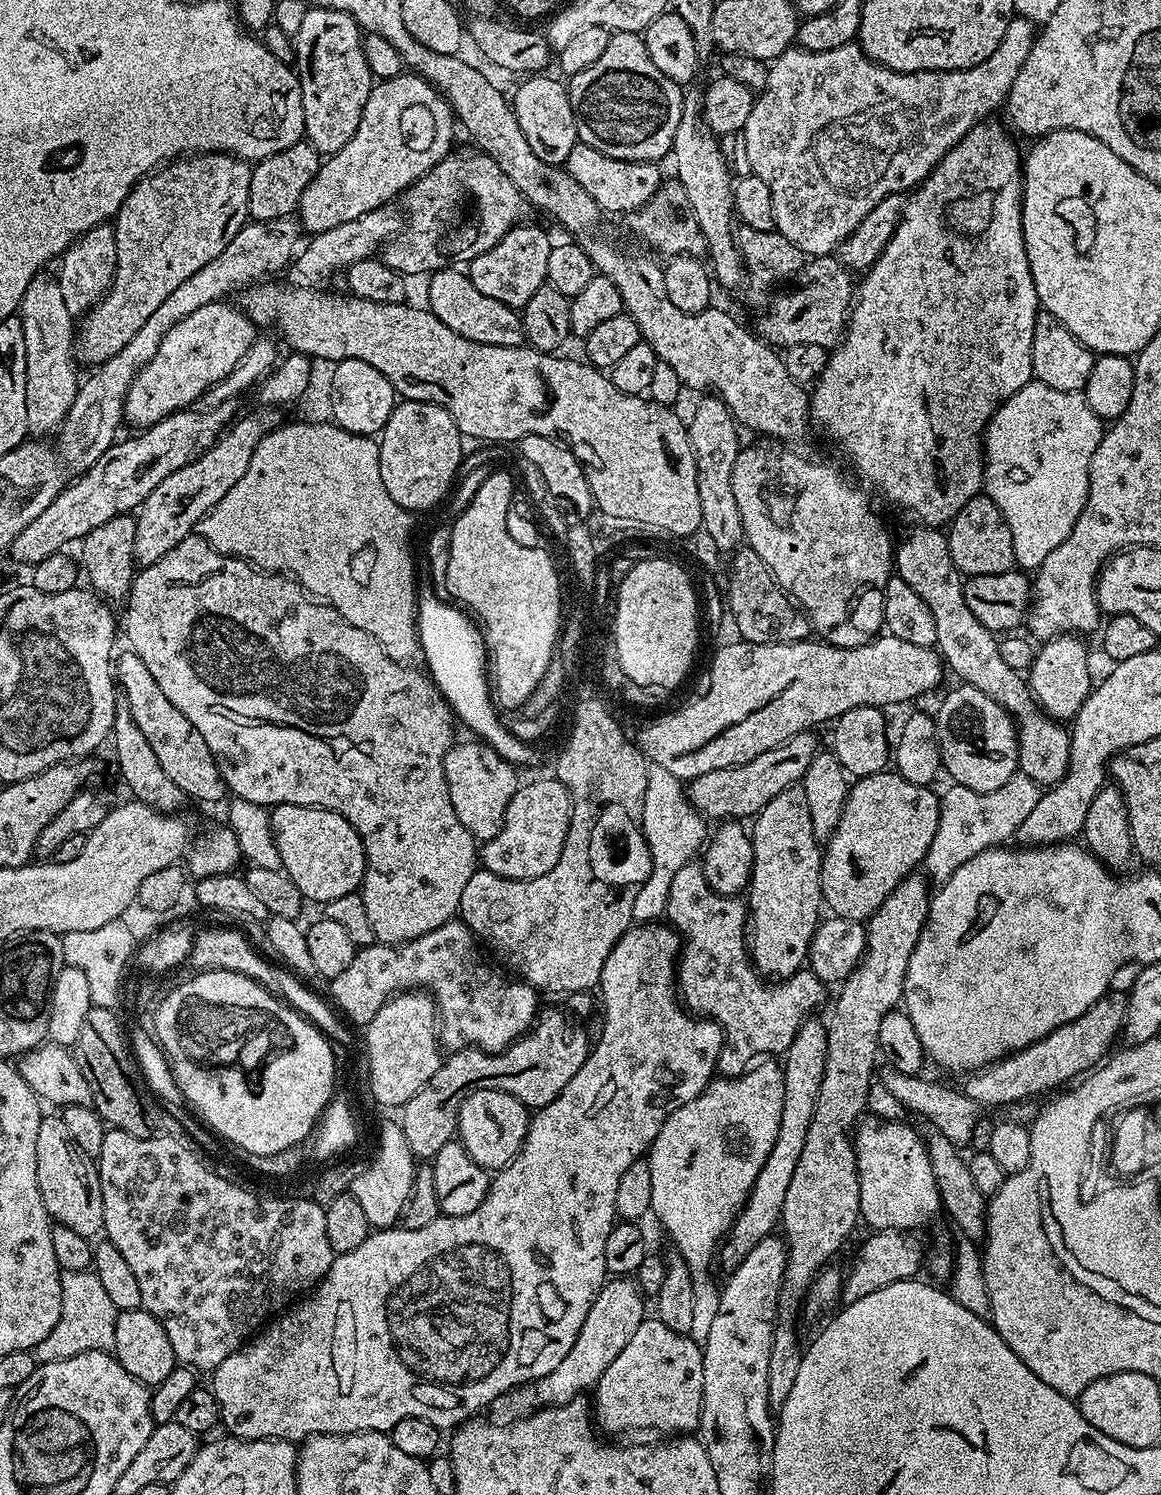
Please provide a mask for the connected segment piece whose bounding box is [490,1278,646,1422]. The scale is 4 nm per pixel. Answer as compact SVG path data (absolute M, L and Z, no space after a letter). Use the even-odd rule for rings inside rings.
M609 1279L594 1298L590 1314L586 1314L586 1322L582 1322L582 1330L578 1330L578 1338L574 1338L574 1346L570 1346L570 1354L566 1354L566 1358L562 1358L562 1362L558 1362L550 1374L530 1384L521 1384L519 1388L504 1392L497 1400L493 1400L491 1415L501 1421L511 1422L519 1420L521 1416L531 1416L533 1412L553 1404L568 1404L585 1391L583 1388L595 1389L606 1366L610 1366L610 1362L622 1354L622 1346L630 1342L634 1330L638 1330L638 1326L646 1319L644 1303L646 1297L635 1279Z

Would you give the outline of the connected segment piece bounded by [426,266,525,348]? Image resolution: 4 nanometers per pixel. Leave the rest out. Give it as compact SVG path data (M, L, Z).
M449 266L441 272L431 273L427 280L427 307L442 322L446 322L446 326L450 326L454 334L462 334L462 338L470 338L470 342L482 342L486 346L518 348L525 343L521 313L515 308L499 304L487 294L482 294L482 290L472 284L467 271Z

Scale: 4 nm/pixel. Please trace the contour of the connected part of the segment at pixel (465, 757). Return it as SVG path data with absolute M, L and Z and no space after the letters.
M472 740L465 744L453 743L452 749L444 755L444 773L450 790L450 803L454 806L454 814L458 814L458 822L470 830L476 841L483 842L494 838L494 834L502 830L506 806L510 804L510 798L514 798L518 787L517 769L503 760L489 744Z

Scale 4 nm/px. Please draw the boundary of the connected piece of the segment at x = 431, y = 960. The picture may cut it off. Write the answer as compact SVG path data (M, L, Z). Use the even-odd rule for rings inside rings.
M459 918L402 945L369 944L357 951L350 970L330 981L335 1007L354 1023L366 1026L393 996L409 990L431 990L440 1019L438 1039L445 1049L475 1046L483 1052L501 1052L531 1029L538 1016L538 993L519 979L499 976L480 957L479 947L468 925Z

